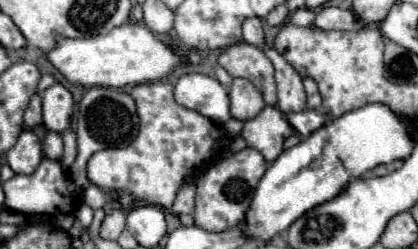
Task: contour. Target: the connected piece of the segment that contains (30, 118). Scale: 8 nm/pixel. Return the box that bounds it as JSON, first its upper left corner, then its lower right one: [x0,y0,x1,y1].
[25,95,43,129]

